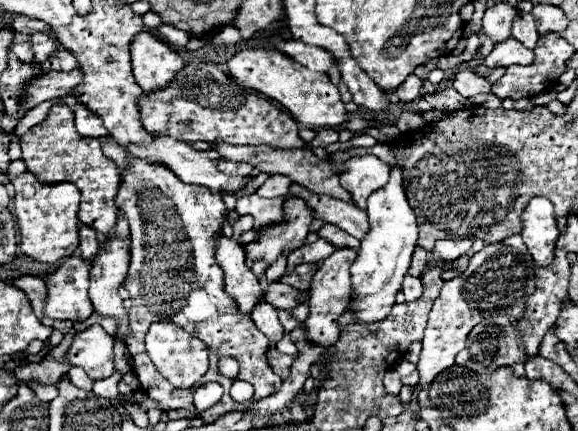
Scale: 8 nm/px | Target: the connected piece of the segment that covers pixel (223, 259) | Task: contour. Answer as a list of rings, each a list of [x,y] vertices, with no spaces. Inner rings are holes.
[[[218,233],[214,241],[216,241],[216,261],[224,271],[226,291],[230,293],[230,297],[236,299],[236,305],[240,305],[240,309],[244,309],[250,315],[262,291],[254,273],[246,267],[244,249],[236,243],[234,237],[226,237],[224,233]]]

